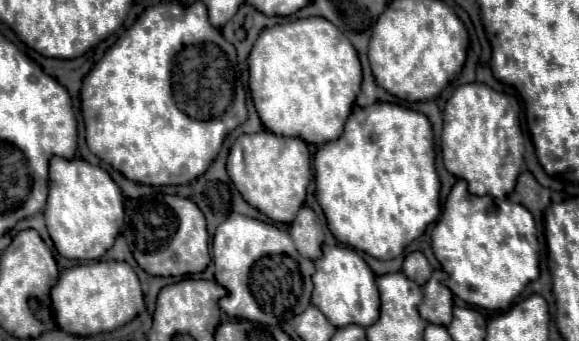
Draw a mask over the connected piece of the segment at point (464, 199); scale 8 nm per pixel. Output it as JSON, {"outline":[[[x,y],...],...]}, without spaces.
{"outline":[[[460,179],[452,187],[444,203],[444,211],[432,231],[432,249],[442,269],[448,273],[452,281],[448,283],[452,287],[452,293],[462,301],[482,309],[506,311],[510,303],[526,287],[526,283],[538,277],[538,241],[536,241],[536,225],[534,225],[532,213],[526,207],[512,203],[506,197],[492,199],[492,197],[470,195],[464,179]]]}

